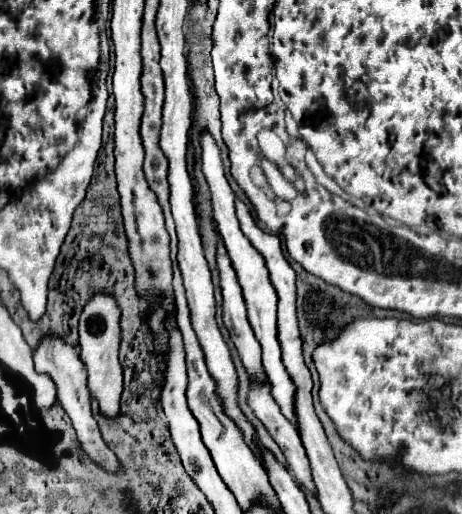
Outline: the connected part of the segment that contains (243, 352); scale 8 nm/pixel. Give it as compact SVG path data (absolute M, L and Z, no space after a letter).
M218 236L218 242L216 242L216 264L218 264L218 272L220 272L220 288L222 288L222 320L224 320L224 326L248 370L248 374L256 380L264 380L266 374L264 374L264 368L262 368L262 362L260 362L260 344L256 342L256 336L254 336L254 330L246 318L246 306L244 306L244 298L242 298L242 288L236 280L236 272L230 264L230 258L226 254L226 248L222 244L222 238Z

